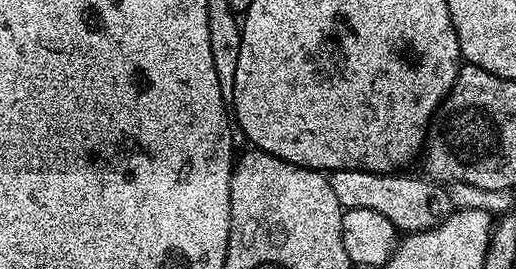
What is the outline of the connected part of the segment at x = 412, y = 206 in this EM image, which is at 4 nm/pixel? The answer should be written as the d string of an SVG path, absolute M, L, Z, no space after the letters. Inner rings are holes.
M341 168L330 171L331 187L337 196L337 204L341 204L344 210L353 208L369 208L372 212L381 212L389 224L395 226L396 231L404 235L425 232L437 224L441 224L453 212L451 201L449 200L449 189L444 183L436 182L430 177L410 178L407 172L396 172L394 174L374 174L368 170L358 170L357 168Z

